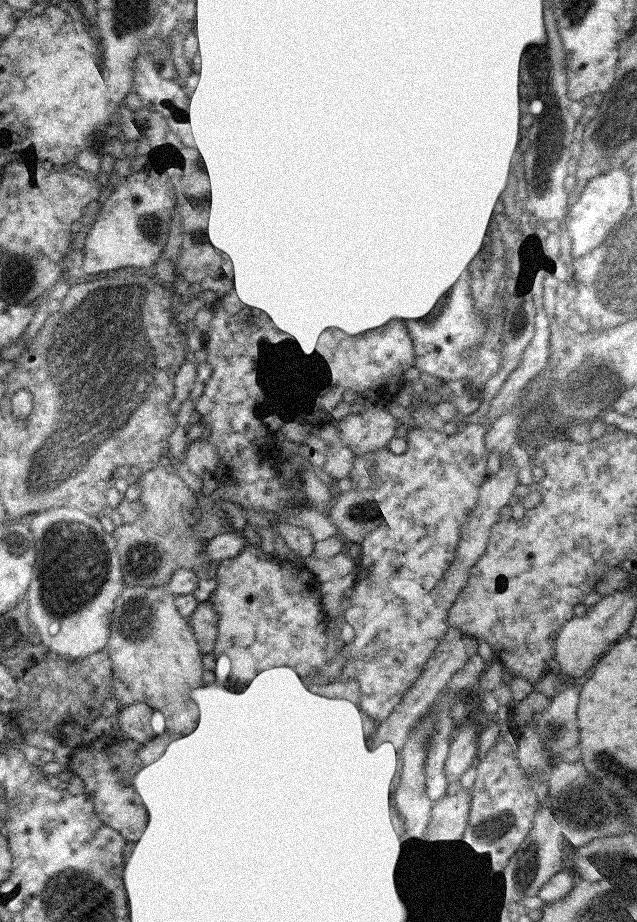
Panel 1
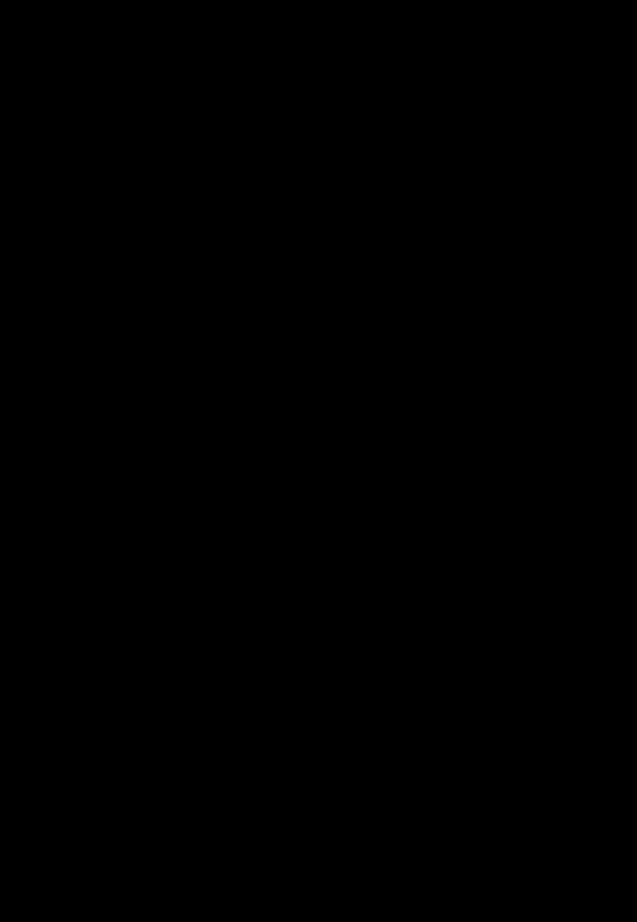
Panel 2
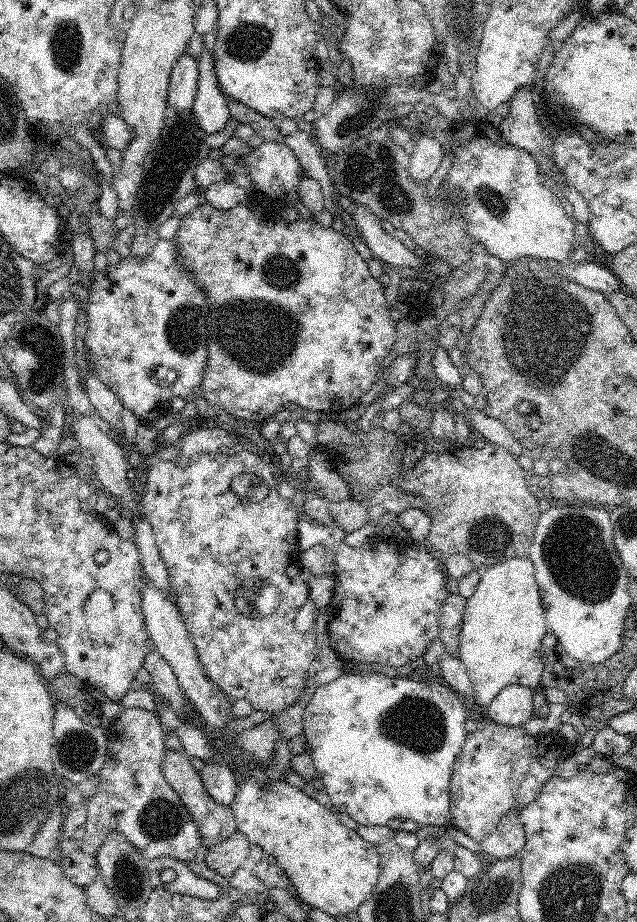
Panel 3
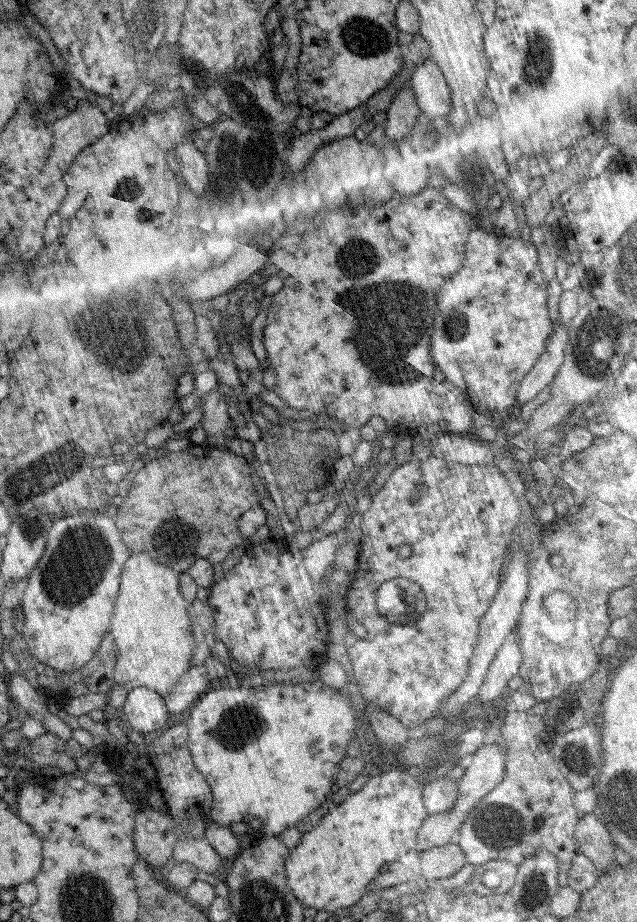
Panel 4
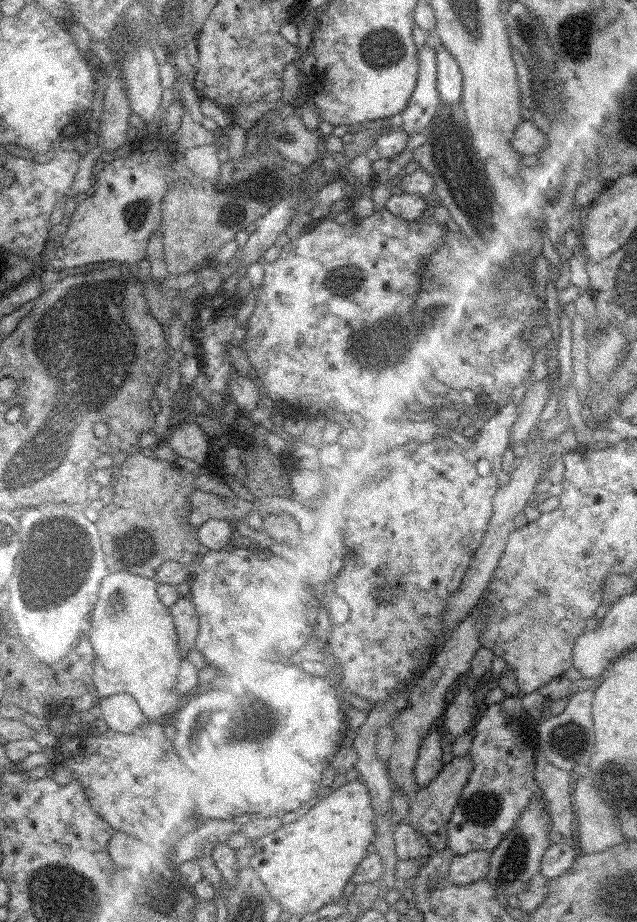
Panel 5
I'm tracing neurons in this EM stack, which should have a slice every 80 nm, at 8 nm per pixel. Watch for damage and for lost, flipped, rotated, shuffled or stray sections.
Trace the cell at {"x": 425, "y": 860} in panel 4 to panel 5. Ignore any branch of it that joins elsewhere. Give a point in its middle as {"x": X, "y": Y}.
{"x": 410, "y": 843}

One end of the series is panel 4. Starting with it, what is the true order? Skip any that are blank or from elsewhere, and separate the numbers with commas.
4, 3, 5, 1

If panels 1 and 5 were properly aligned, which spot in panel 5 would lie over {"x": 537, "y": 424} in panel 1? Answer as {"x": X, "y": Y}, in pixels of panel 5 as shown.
{"x": 552, "y": 434}

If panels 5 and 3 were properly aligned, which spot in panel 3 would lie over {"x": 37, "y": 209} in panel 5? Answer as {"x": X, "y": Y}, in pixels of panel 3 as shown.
{"x": 594, "y": 202}

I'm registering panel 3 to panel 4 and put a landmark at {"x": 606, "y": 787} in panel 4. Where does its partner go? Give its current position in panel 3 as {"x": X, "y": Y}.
{"x": 53, "y": 783}

